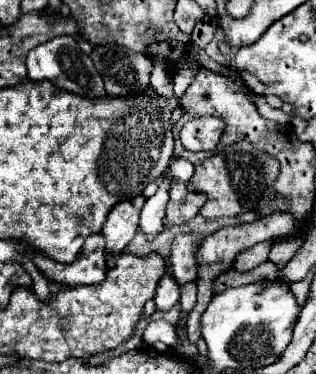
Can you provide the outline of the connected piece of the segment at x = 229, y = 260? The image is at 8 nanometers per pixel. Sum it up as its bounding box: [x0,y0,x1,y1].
[187,213,299,345]

